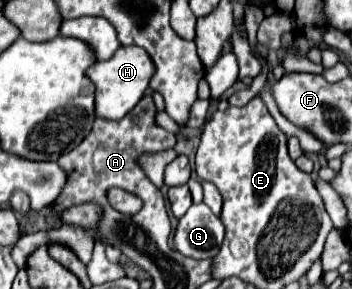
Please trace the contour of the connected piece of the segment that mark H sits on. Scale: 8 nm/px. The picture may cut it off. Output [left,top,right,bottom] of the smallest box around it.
[87,45,153,119]

